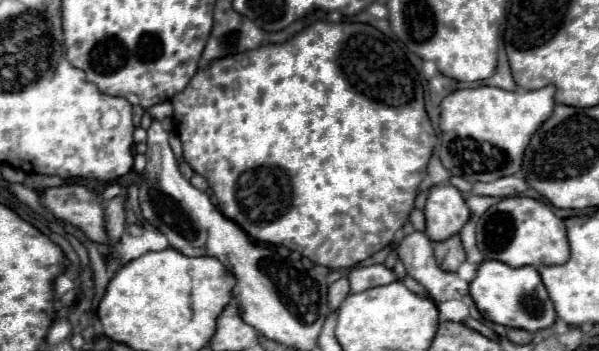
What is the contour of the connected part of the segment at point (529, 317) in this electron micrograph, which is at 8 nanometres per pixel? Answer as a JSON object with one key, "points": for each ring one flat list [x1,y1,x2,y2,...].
{"points":[[484,259,478,265,476,277,470,281,470,295,484,319,504,327,518,327,534,333,550,327,556,319,554,305,534,267,510,267,496,259]]}

